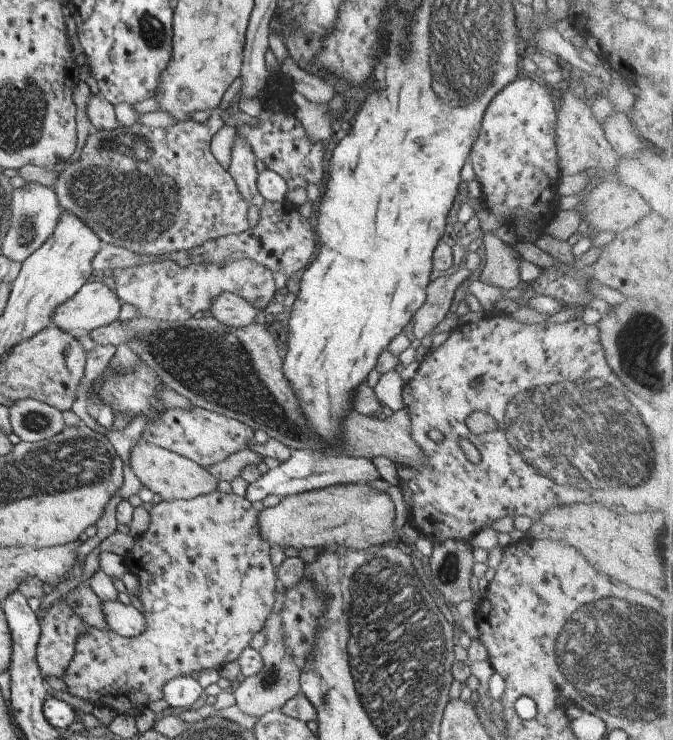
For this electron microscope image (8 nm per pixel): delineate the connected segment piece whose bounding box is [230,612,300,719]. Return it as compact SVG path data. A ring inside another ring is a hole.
M280 612L277 614L270 613L261 631L266 639L265 644L258 651L262 658L261 670L253 677L239 678L230 690L239 712L243 712L247 716L255 716L257 719L266 712L281 710L282 704L300 691L298 683L299 665L285 652Z

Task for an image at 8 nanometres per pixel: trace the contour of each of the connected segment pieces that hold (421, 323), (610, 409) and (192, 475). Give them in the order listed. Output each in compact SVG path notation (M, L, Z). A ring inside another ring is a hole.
M463 265L450 276L433 275L426 286L426 297L423 304L413 313L411 332L419 340L429 334L448 313L455 289L463 280L475 274Z
M493 313L486 314L479 322L458 325L449 332L449 336L443 344L435 350L429 350L422 358L413 378L404 383L404 388L401 389L401 398L404 404L403 409L409 419L410 427L408 429L411 440L422 452L424 457L422 463L433 468L433 474L435 474L433 482L437 482L437 484L413 484L413 470L411 470L411 478L405 480L411 490L411 499L408 507L406 507L406 523L433 543L452 540L455 543L461 541L467 544L479 530L489 526L491 522L503 518L503 516L510 516L513 519L515 516L525 515L531 521L537 521L549 507L588 502L589 498L589 503L597 502L610 507L604 503L602 490L597 488L609 488L609 484L623 484L623 480L631 488L631 484L637 484L637 480L645 480L645 476L649 476L650 436L646 428L646 418L642 417L644 413L644 410L641 409L643 401L641 397L635 397L635 400L628 400L631 406L636 407L641 415L639 416L639 418L642 418L643 424L641 424L641 420L637 420L637 412L633 412L633 408L629 408L629 404L625 404L625 400L627 400L625 398L625 388L623 388L620 380L606 363L600 343L599 329L596 325L583 323L579 318L564 323L538 319L535 324L522 324L508 318L507 314ZM473 410L481 410L481 412L491 414L498 424L498 430L482 435L474 435L469 432L469 429L465 426L465 418ZM429 430L440 432L442 441L434 442L430 440L427 435ZM459 440L469 440L473 444L473 448L477 449L477 452L480 453L477 456L477 464L472 464L465 459L465 452L459 448ZM429 488L437 488L437 490L445 488L445 490L441 494L433 494L433 492L429 492Z
M138 440L131 448L129 465L142 486L159 494L164 501L188 500L215 491L218 480L200 464L164 448Z

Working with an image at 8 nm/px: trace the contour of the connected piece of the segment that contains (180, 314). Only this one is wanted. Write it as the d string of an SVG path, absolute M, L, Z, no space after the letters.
M251 258L221 262L212 264L193 264L186 268L178 266L175 261L163 259L156 263L147 264L143 262L136 267L126 269L117 269L113 271L111 277L115 282L115 296L121 302L131 304L137 308L139 313L137 317L149 317L152 319L161 319L164 321L184 321L190 319L195 312L207 310L212 303L213 297L219 293L228 292L240 296L245 302L251 304L256 310L263 310L267 304L274 298L275 285L271 279L271 271L261 266Z

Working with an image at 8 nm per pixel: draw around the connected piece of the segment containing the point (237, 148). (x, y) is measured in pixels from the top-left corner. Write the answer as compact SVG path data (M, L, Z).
M236 124L234 128L234 143L230 152L230 163L228 168L229 176L235 183L237 192L242 196L242 199L251 206L257 206L259 208L264 203L264 198L259 194L256 189L256 176L258 175L254 167L254 154L251 149L236 136Z

